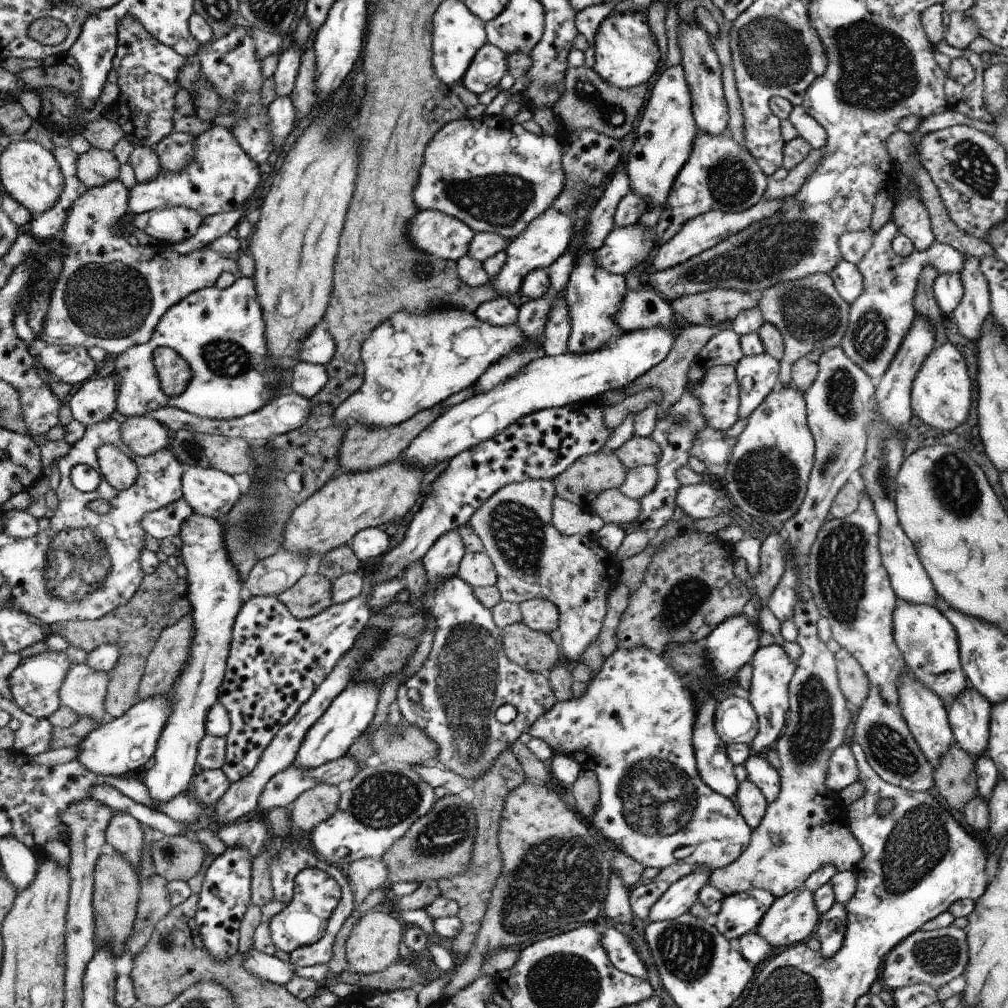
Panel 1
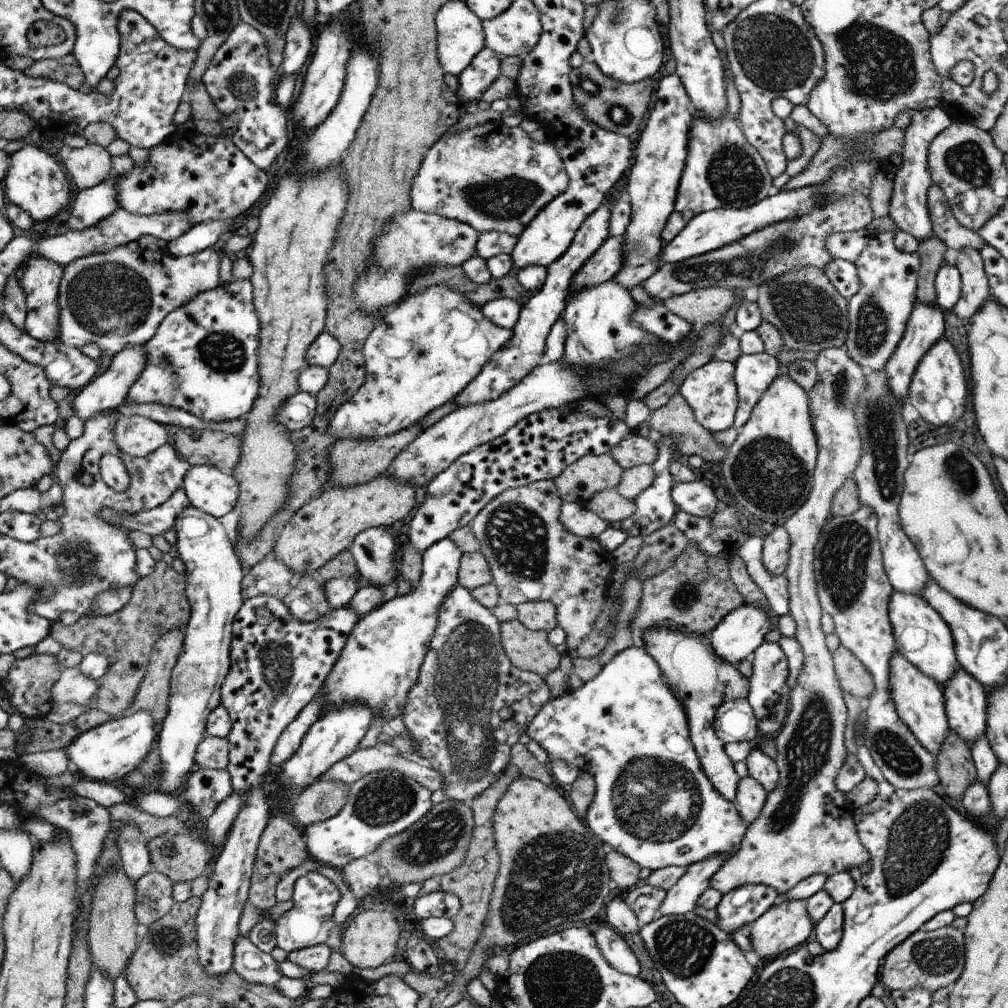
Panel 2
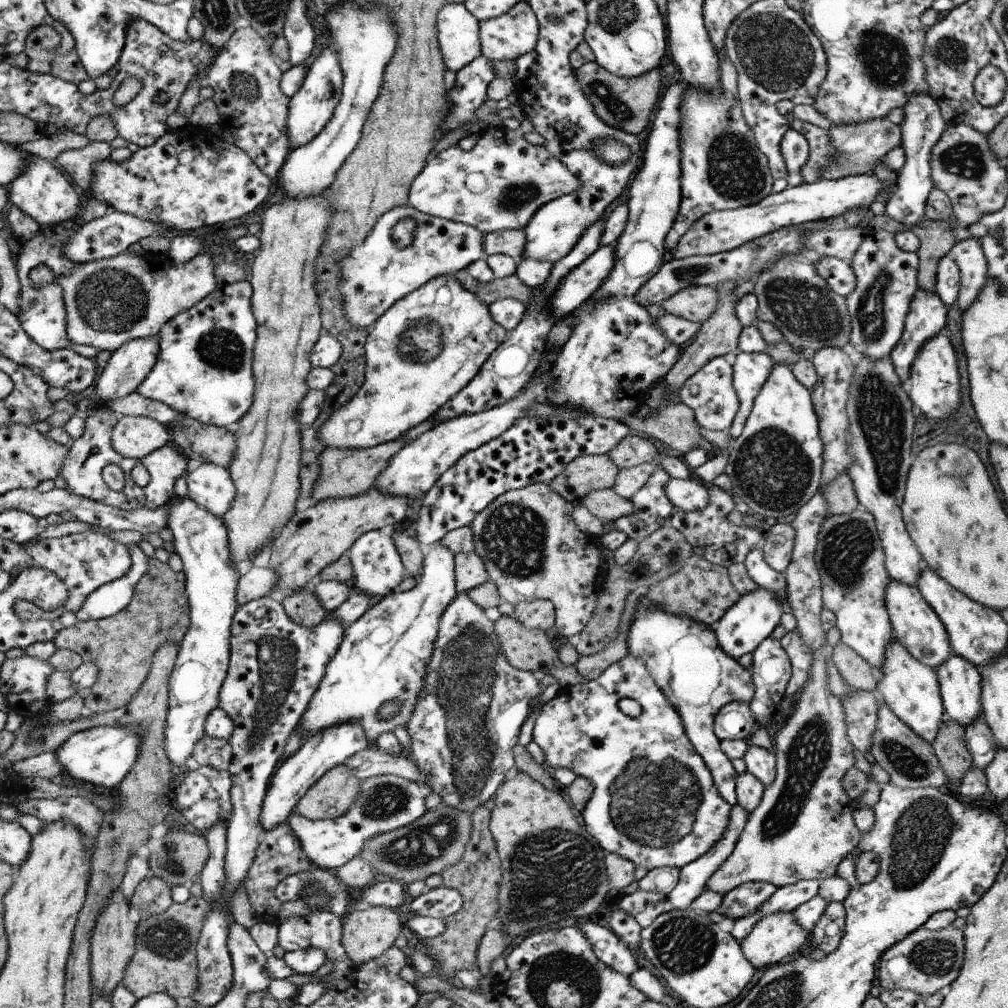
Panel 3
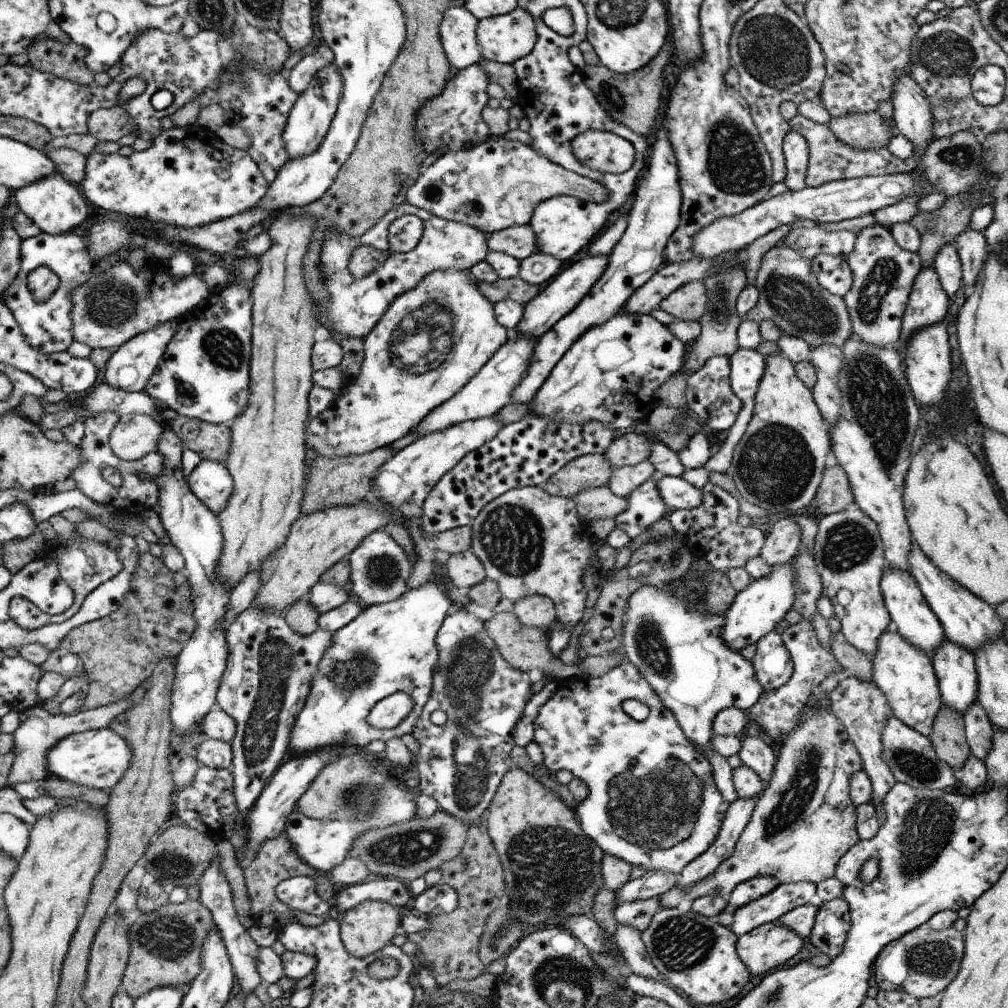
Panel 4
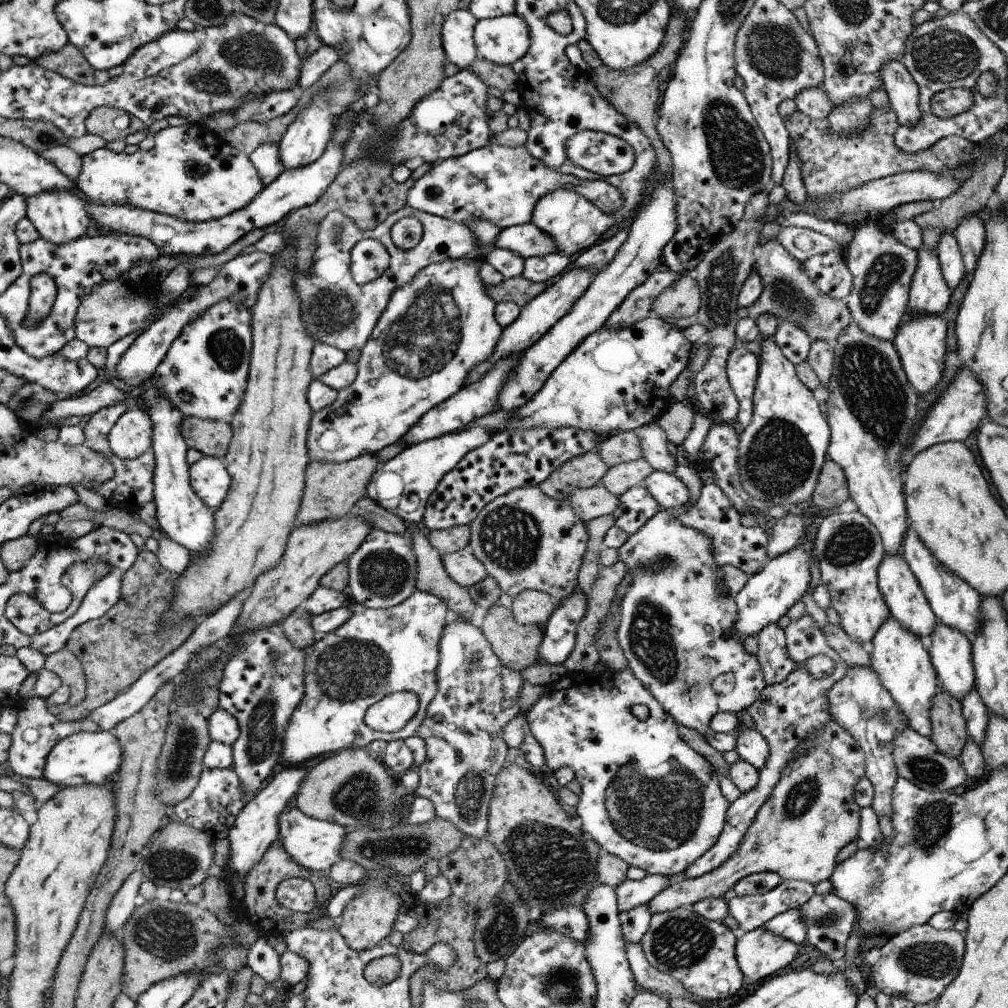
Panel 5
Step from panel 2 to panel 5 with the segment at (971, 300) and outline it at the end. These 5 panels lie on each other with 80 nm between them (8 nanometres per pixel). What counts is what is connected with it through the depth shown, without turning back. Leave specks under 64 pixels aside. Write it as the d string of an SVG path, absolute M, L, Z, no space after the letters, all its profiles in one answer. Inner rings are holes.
M978 213L965 216L958 223L953 235L963 256L965 272L972 274L986 242L985 226Z

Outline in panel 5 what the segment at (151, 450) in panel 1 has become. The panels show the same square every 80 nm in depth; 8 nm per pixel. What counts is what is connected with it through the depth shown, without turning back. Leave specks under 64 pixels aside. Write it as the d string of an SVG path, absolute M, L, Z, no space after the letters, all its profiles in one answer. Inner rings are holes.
M145 408L127 410L109 433L109 446L121 460L134 460L153 447L155 426Z

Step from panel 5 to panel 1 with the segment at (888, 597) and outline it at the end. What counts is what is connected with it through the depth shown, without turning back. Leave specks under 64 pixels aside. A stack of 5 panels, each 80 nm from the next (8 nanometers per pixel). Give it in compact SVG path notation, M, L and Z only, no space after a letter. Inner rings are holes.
M900 599L894 608L892 621L894 641L906 662L907 673L922 682L926 690L930 688L938 694L946 706L954 702L969 687L969 681L960 664L958 636L950 620L935 606L910 604Z

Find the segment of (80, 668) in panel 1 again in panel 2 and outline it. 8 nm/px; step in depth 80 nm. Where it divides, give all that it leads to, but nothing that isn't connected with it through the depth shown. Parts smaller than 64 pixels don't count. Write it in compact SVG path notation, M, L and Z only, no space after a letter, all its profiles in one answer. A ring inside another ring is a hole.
M65 667L53 684L51 697L54 703L76 703L90 709L90 699L98 687L98 682L83 675L78 667Z

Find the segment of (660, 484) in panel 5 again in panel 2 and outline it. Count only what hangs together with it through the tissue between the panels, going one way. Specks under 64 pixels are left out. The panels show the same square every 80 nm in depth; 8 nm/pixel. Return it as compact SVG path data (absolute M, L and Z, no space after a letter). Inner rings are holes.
M703 476L694 481L675 482L671 495L678 510L697 517L714 516L724 506Z

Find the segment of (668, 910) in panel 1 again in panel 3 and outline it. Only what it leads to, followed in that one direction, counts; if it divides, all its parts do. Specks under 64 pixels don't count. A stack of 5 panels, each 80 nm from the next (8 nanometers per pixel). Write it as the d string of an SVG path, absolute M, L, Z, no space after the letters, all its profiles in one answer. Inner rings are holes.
M736 804L730 812L730 822L726 826L726 832L710 848L704 856L694 860L691 864L680 869L679 882L670 894L667 895L667 902L674 910L686 910L692 906L692 902L706 891L706 882L710 876L724 864L734 851L740 834L749 818L748 812L742 806Z

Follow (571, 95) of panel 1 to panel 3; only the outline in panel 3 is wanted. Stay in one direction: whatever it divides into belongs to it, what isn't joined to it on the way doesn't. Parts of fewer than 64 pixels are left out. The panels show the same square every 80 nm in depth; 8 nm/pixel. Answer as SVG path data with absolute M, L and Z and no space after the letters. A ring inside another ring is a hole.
M586 62L581 68L574 70L580 90L589 98L596 116L612 128L624 130L628 134L643 136L649 128L667 75L659 68L650 70L638 78L622 78L607 72L596 62Z

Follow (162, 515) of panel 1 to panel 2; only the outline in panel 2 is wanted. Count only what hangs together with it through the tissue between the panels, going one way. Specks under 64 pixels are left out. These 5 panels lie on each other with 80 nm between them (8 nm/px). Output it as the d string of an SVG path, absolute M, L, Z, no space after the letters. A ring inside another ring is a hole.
M183 488L176 492L164 504L153 509L146 509L136 514L126 512L114 512L113 507L101 508L100 514L108 524L114 524L124 530L140 530L148 536L165 534L176 524L176 518L184 512L184 508L190 506L190 501Z

